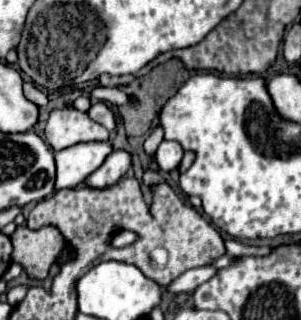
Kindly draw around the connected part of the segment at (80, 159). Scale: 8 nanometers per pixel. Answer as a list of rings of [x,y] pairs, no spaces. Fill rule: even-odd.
[[[91,141],[91,143],[77,143],[63,151],[55,153],[57,163],[57,183],[55,189],[77,187],[83,183],[113,151],[109,141]]]

